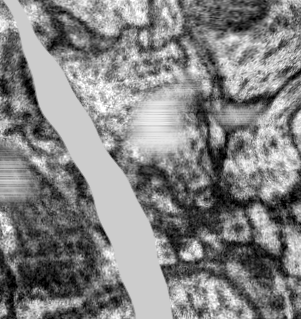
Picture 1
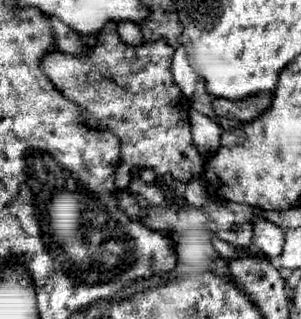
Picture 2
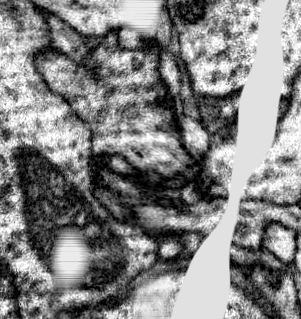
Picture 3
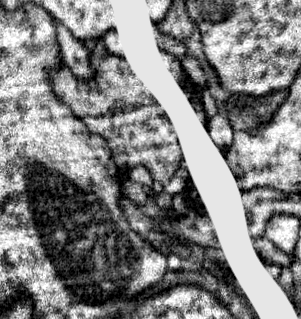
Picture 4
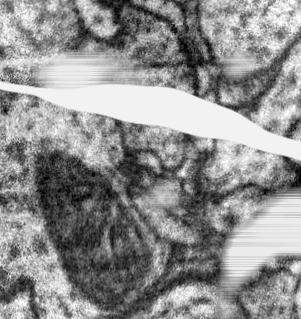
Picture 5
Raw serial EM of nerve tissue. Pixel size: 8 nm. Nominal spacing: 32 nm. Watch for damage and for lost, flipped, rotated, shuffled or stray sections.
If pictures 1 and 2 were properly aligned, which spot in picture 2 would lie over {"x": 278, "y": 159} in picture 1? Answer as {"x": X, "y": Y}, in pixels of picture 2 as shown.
{"x": 292, "y": 157}

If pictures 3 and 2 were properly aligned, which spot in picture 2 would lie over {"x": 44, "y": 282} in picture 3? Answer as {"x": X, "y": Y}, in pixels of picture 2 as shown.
{"x": 61, "y": 287}

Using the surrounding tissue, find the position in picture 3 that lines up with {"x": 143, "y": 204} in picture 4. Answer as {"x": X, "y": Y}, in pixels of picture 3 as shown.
{"x": 129, "y": 193}

